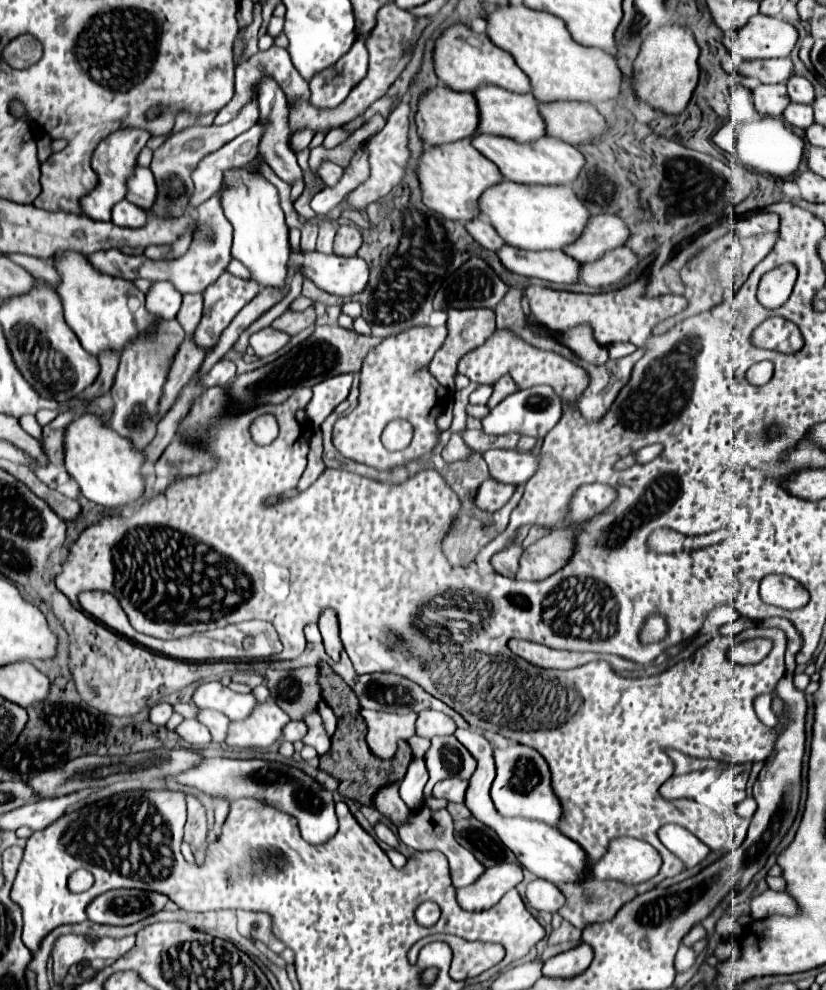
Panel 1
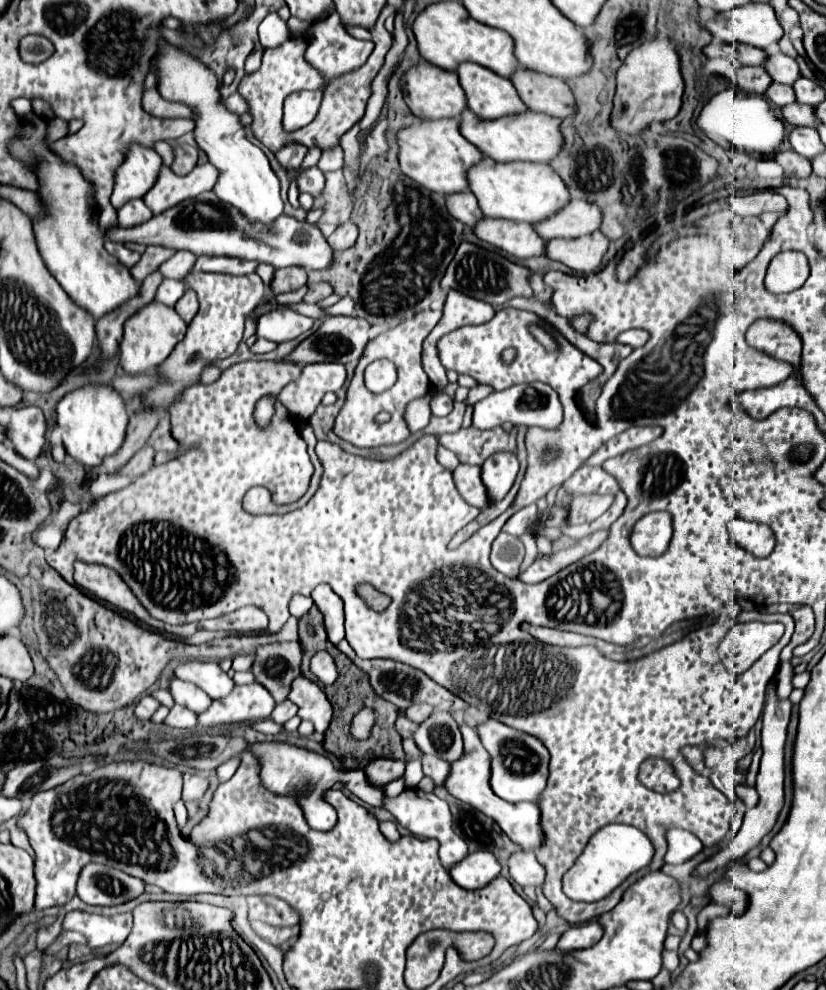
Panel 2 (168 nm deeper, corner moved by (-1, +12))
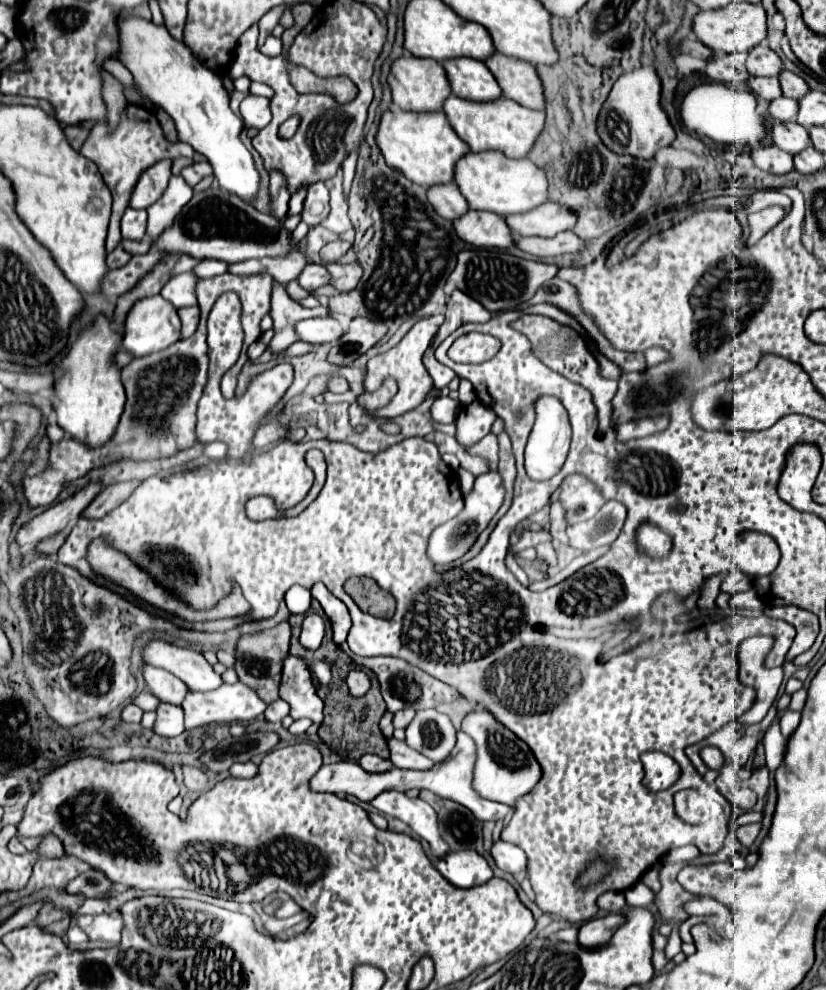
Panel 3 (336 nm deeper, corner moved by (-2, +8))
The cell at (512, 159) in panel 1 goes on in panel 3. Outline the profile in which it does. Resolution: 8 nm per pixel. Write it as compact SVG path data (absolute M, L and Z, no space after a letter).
M450 96L444 102L444 112L454 132L470 146L472 152L498 150L508 158L528 158L528 152L532 150L532 144L536 144L536 136L540 136L546 120L544 112L524 108L508 98L494 100L494 104L472 104L470 100Z

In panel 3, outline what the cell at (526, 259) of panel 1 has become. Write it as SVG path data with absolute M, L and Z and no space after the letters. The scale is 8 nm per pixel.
M470 210L462 218L454 220L454 228L456 234L472 246L512 248L516 242L506 220L492 212Z

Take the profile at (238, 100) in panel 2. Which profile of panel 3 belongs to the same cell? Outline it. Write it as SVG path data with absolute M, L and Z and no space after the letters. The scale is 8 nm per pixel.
M248 94L240 104L240 114L246 128L264 128L270 122L270 100L264 96Z

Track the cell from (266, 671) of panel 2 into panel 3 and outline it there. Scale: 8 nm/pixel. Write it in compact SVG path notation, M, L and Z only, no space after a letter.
M282 622L280 626L276 626L272 630L264 630L264 632L250 634L250 636L242 636L238 640L236 666L234 666L236 674L238 674L240 682L244 682L252 690L256 690L256 694L266 704L270 704L270 702L280 698L278 688L280 688L282 666L284 666L284 658L288 656L288 648L290 648L290 624L288 622Z

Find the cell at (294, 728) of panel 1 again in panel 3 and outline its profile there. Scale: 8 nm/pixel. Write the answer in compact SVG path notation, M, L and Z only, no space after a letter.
M276 700L276 702L268 704L264 716L266 716L268 722L282 722L284 716L288 716L288 712L290 712L288 702L284 702L284 700Z

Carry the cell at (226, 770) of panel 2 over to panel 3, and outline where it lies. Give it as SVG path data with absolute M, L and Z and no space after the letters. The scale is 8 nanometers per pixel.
M254 762L234 764L234 766L230 768L230 776L234 776L234 778L250 778L250 776L256 774L256 770L258 770L258 766L256 766Z

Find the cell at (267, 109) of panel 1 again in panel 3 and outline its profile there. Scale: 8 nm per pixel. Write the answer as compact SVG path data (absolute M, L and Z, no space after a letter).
M316 182L310 184L308 188L308 196L304 200L304 210L302 210L302 220L310 226L320 224L330 212L328 206L328 188L324 182Z

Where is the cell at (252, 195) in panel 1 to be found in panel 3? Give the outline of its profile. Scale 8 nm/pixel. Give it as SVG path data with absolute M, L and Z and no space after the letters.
M126 18L120 22L120 44L120 62L132 72L138 88L174 118L178 138L208 158L220 188L244 198L244 202L256 200L260 174L250 150L240 138L244 122L232 112L230 94L226 92L222 78L202 66L186 44L168 34L166 26L156 26L142 18Z

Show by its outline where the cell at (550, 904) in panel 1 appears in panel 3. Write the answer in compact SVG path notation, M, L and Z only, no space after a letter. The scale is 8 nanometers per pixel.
M502 840L494 842L492 856L496 860L496 866L500 870L512 874L512 876L516 876L520 872L526 872L526 868L528 868L526 854L518 846L514 846L514 844L508 844L508 842L502 842Z

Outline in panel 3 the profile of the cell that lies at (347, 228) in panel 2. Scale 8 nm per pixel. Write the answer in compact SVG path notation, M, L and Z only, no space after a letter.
M336 240L336 242L330 242L330 244L326 244L322 250L320 250L320 256L322 256L322 260L326 260L326 262L334 262L334 260L338 260L340 256L344 256L348 250L350 250L350 242L346 242L346 240Z

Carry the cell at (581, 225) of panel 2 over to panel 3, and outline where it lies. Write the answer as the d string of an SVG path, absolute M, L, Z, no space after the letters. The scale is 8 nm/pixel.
M548 202L532 212L506 216L508 226L516 236L556 236L558 232L572 230L576 226L576 214L562 204Z

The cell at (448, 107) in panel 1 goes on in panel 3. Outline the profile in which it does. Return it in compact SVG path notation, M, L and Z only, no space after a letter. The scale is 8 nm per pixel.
M402 56L392 64L388 84L392 88L392 100L398 108L410 112L440 112L446 98L452 96L452 88L442 64L436 60L424 60L414 56Z

